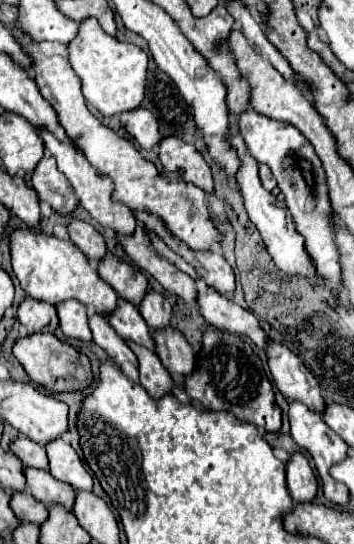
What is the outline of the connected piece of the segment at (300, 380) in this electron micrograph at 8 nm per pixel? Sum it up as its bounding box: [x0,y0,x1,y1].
[268,341,326,413]

